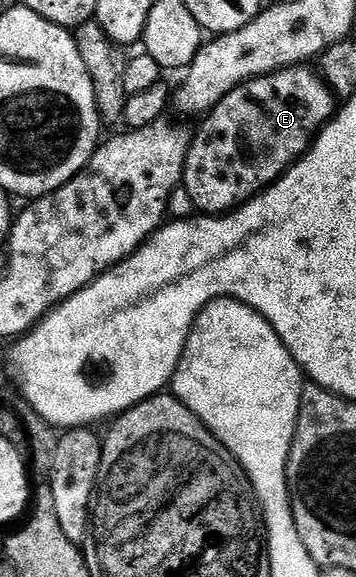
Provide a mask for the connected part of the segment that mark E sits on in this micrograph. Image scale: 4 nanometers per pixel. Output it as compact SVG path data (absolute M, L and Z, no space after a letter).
M287 65L271 73L252 78L240 84L239 87L234 88L230 93L226 93L220 98L220 102L217 103L211 111L207 112L205 119L208 120L201 125L200 132L198 132L197 135L193 134L191 136L188 145L188 155L184 159L184 177L182 180L183 187L190 193L190 197L194 200L195 206L197 208L200 207L199 210L201 212L223 213L229 209L235 209L249 197L263 191L264 188L271 185L275 179L279 179L280 176L311 147L313 139L319 135L325 123L333 118L334 112L338 107L337 96L324 81L319 70L314 69L314 71L311 71L311 69L306 66L308 65Z

